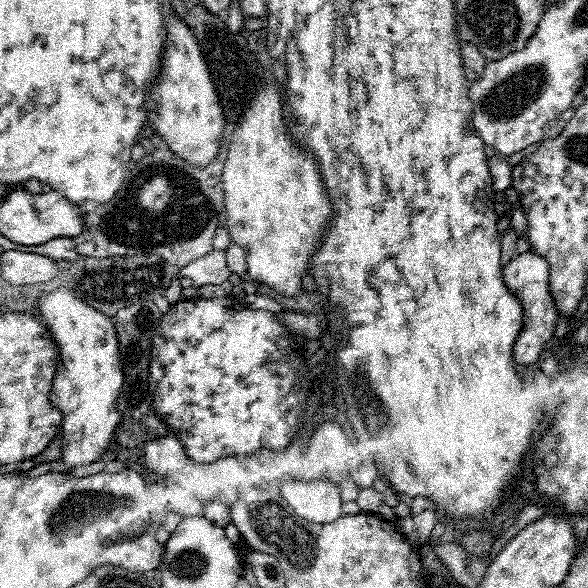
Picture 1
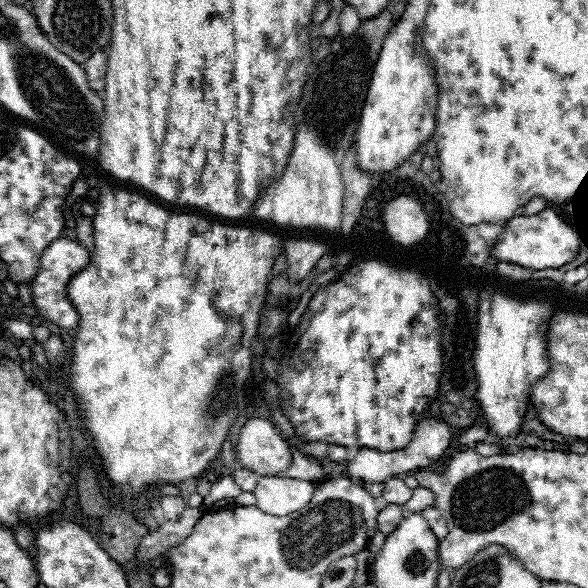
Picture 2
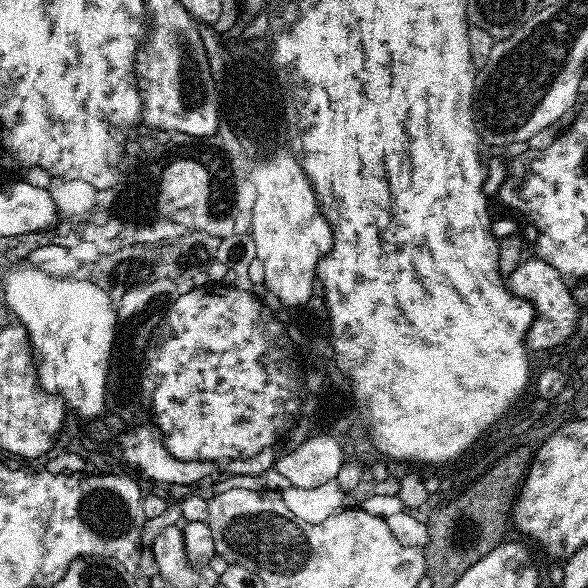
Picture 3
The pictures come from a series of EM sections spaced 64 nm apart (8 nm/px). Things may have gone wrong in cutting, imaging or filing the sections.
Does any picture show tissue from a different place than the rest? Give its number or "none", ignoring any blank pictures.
none

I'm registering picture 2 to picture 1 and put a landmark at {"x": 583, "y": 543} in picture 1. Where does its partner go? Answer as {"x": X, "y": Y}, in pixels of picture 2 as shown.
{"x": 18, "y": 541}

